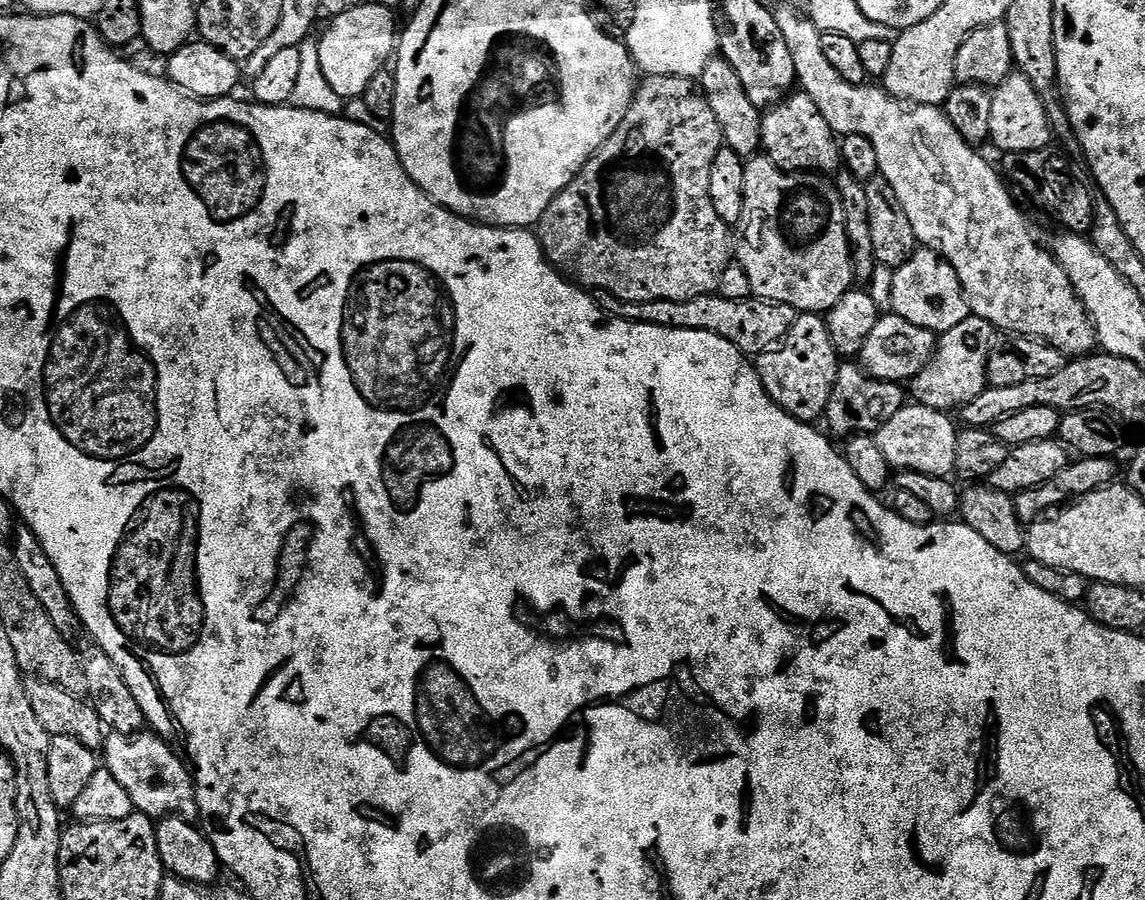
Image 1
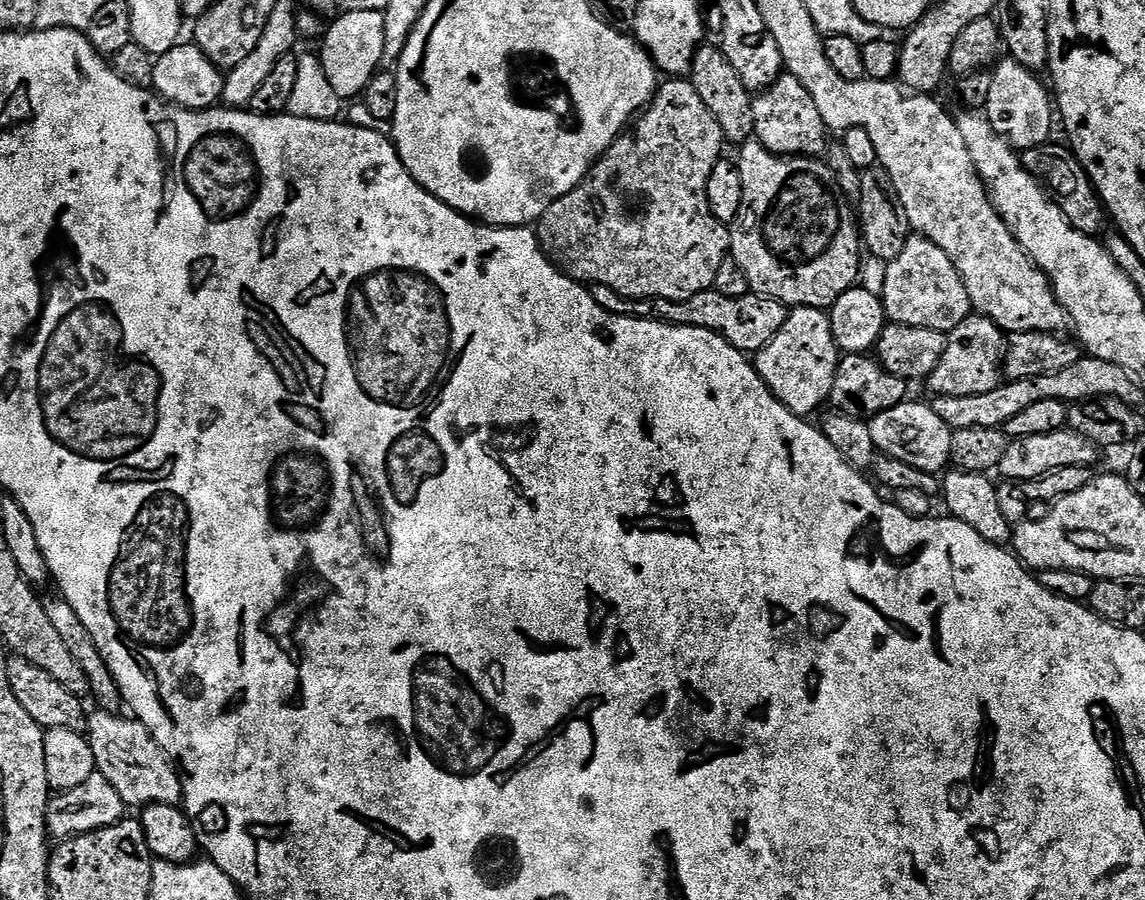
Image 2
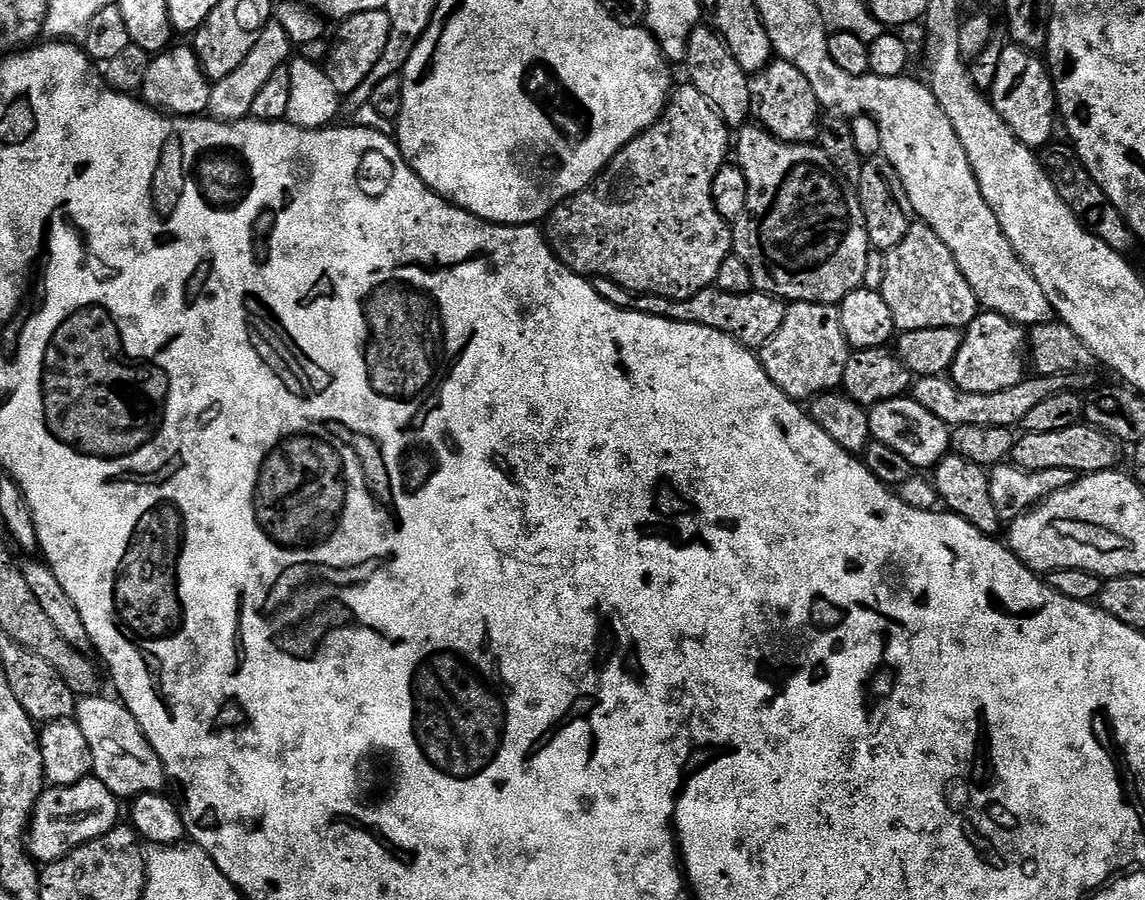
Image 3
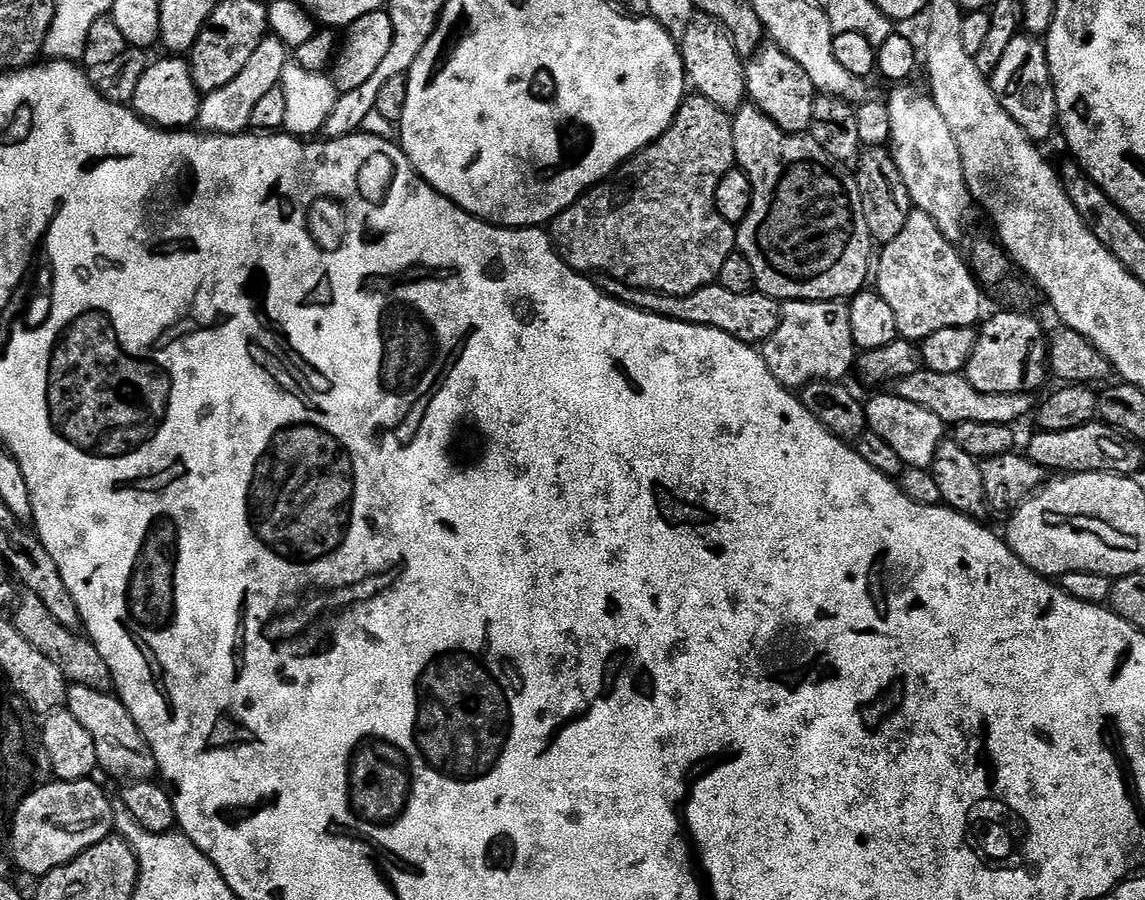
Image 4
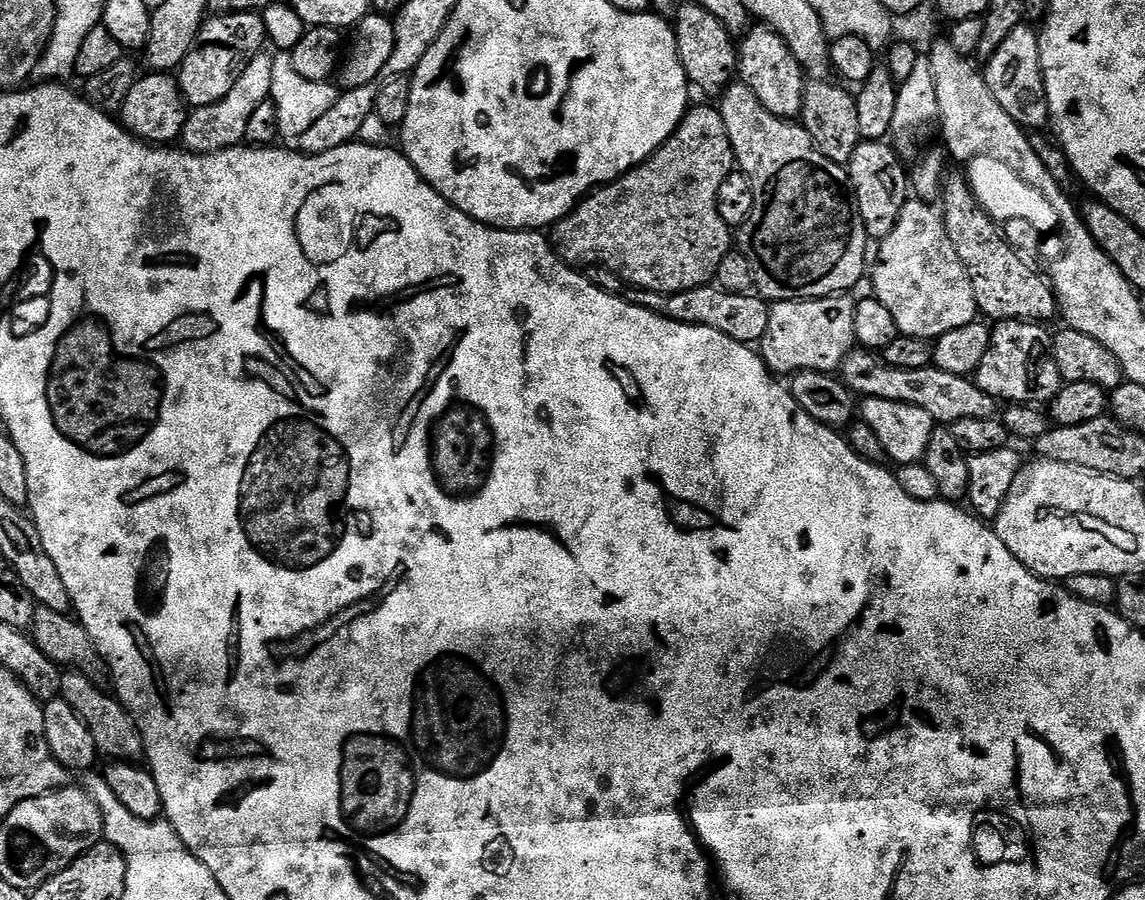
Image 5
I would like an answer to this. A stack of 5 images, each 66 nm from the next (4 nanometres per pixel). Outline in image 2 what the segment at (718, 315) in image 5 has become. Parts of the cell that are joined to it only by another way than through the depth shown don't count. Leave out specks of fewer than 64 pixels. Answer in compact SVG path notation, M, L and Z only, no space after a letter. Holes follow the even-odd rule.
M601 284L591 285L590 291L596 299L596 304L610 314L637 316L639 320L658 320L665 324L681 324L683 328L710 330L745 354L755 354L765 348L776 337L778 330L786 326L786 318L790 311L789 305L780 300L755 294L729 298L727 294L709 290L702 294L694 294L694 298L685 300L631 300L610 290L610 286Z

